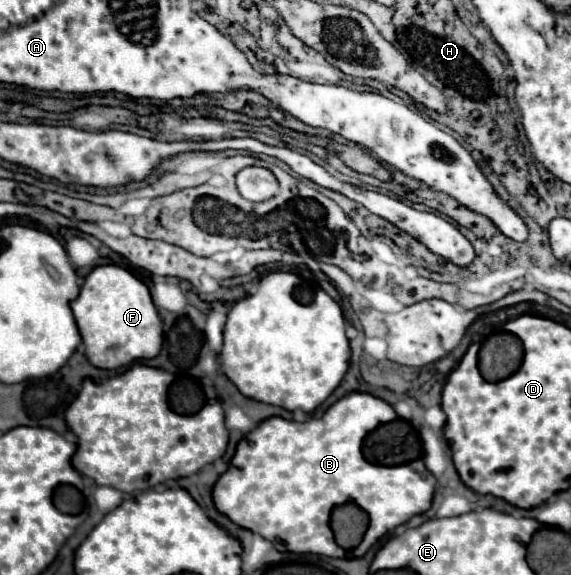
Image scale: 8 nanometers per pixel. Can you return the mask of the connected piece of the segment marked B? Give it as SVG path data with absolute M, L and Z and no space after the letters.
M351 392L335 402L321 418L311 418L307 422L269 418L261 422L237 444L229 470L217 480L213 488L217 512L269 542L283 542L289 552L345 558L345 550L339 548L333 540L329 514L337 504L355 502L369 516L369 528L361 540L361 546L349 552L349 556L361 558L377 540L393 532L399 524L405 524L411 516L427 512L435 490L435 476L423 464L423 448L417 430L407 420L395 418L395 410L381 398L363 392Z

